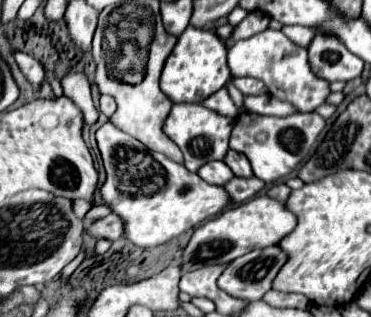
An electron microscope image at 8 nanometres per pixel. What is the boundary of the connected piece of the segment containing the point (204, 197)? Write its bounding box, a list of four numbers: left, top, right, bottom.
[97,123,229,247]

